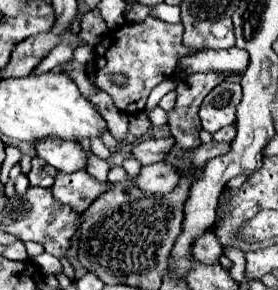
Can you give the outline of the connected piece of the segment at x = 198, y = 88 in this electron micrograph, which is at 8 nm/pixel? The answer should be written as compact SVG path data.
M206 72L206 74L190 74L178 82L176 106L168 114L168 124L170 124L176 144L180 144L184 148L194 148L200 144L198 108L200 108L202 100L206 98L206 94L214 86L218 86L222 80L224 80L224 76Z

